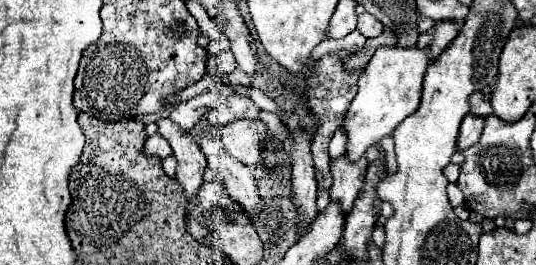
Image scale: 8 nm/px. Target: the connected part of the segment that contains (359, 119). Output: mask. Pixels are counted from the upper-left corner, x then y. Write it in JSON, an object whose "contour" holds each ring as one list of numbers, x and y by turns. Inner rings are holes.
{"contour":[[378,48,358,78,358,94,352,100,344,116,346,132,346,156,356,162,366,154,370,146,378,146,384,136,392,134,394,128,410,114,418,110,422,96,422,80,428,68,428,48]]}

